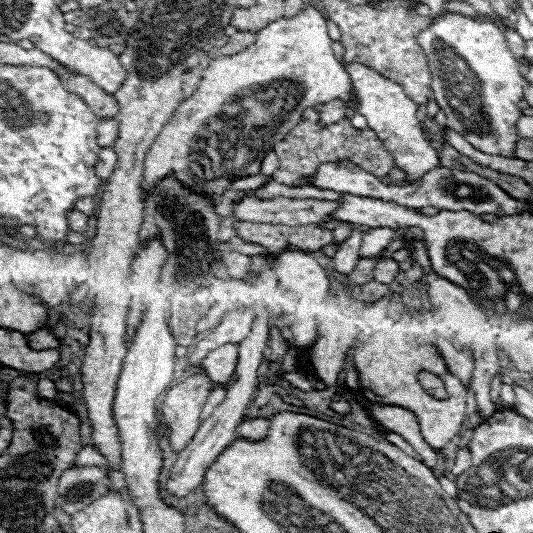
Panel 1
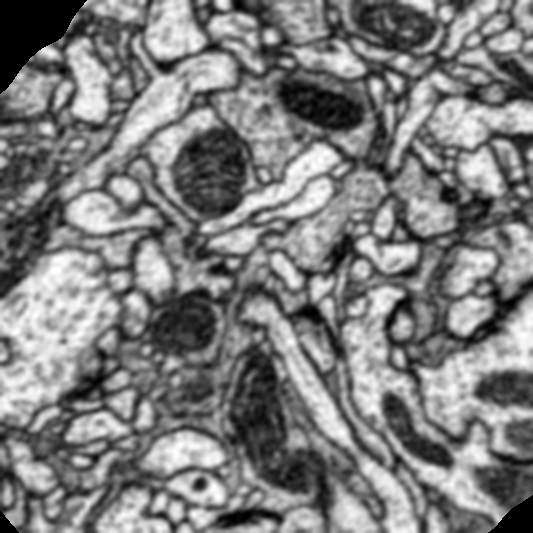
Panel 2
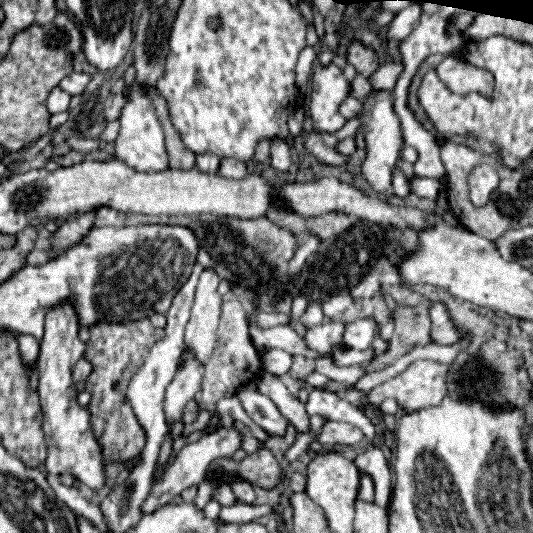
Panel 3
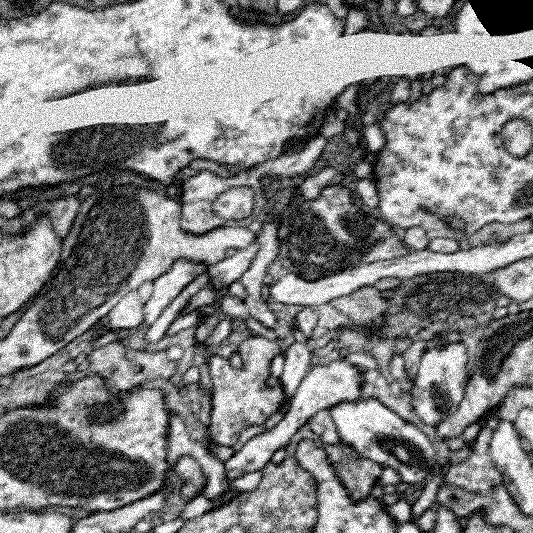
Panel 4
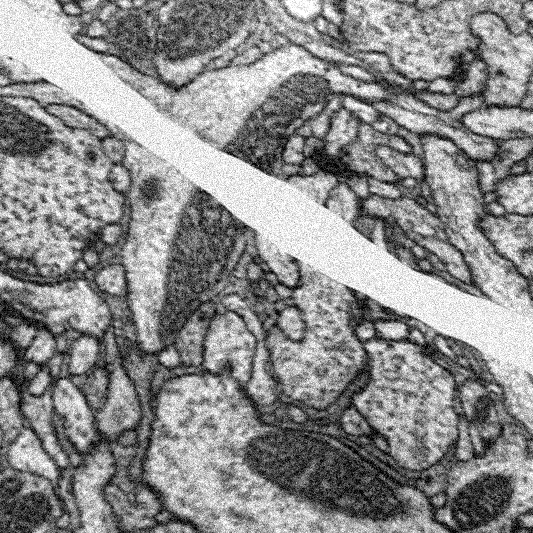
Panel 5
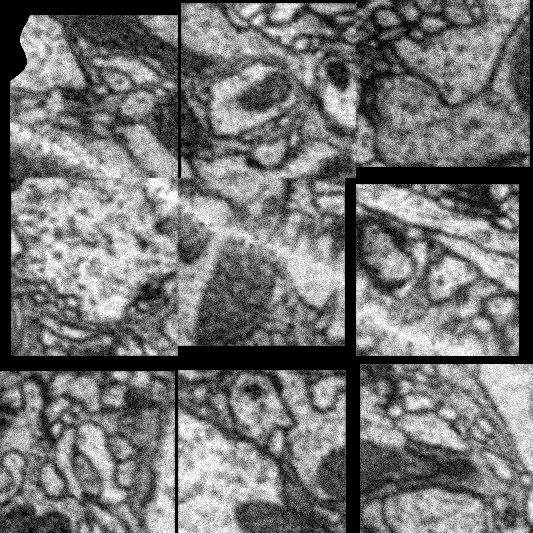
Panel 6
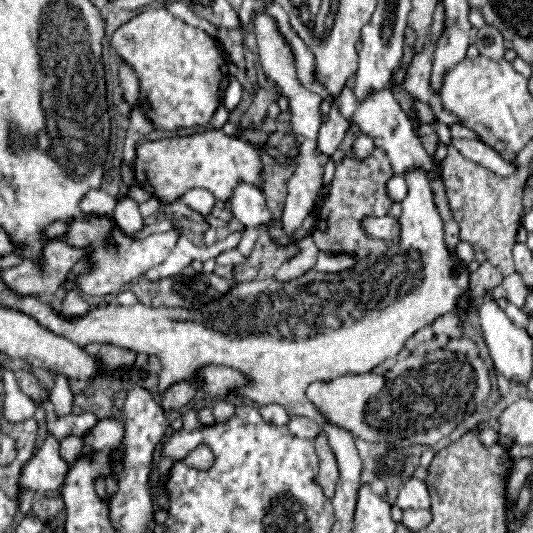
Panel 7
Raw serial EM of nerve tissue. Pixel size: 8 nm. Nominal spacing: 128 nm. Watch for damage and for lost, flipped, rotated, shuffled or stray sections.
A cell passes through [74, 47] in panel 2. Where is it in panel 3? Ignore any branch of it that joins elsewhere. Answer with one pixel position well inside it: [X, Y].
[35, 196]

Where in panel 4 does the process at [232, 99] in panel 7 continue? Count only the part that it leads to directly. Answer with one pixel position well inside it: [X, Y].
[181, 273]

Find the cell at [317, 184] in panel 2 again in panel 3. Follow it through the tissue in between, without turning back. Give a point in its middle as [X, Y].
[187, 381]

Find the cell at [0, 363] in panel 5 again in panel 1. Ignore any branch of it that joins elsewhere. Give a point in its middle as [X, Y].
[41, 339]

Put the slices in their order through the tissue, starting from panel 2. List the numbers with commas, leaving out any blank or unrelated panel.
2, 3, 1, 7, 5, 6, 4

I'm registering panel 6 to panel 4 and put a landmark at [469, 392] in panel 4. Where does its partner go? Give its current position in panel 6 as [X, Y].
[257, 68]

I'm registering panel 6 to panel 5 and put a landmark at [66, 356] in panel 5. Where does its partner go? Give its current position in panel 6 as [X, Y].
[96, 406]

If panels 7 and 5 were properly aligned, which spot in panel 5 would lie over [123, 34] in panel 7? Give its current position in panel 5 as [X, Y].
[426, 457]

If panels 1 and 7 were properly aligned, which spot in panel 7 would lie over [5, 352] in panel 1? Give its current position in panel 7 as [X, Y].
[51, 453]

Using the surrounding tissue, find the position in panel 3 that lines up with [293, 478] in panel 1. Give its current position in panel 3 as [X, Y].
[461, 429]

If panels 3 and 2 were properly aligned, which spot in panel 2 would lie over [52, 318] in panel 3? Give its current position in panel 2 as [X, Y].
[198, 69]

